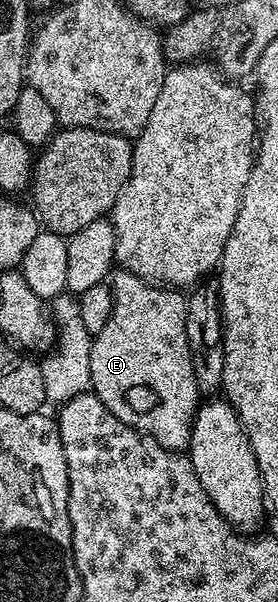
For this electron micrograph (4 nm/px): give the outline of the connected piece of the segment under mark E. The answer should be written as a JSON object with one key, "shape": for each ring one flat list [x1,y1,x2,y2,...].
{"shape":[[124,268,112,275,111,289,111,320,92,339,90,348,92,393,123,424,144,430,163,448,188,451,199,391,187,340,186,295,180,289,148,282]]}

